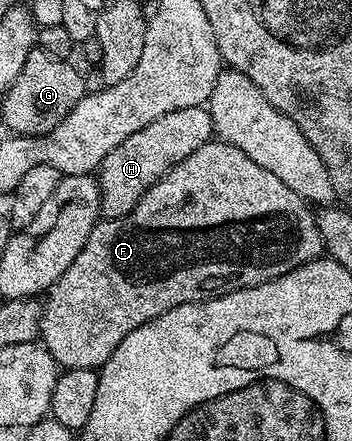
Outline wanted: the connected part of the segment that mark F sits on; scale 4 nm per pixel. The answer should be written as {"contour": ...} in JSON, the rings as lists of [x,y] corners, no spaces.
{"contour":[[[211,140],[207,144],[203,144],[203,148],[195,148],[195,152],[191,152],[191,156],[187,156],[187,160],[175,164],[175,168],[167,171],[141,197],[139,204],[135,204],[135,208],[130,214],[122,218],[106,218],[98,221],[95,228],[91,228],[91,236],[87,236],[87,244],[83,244],[83,252],[79,252],[79,256],[75,256],[75,264],[71,264],[71,268],[67,268],[67,272],[63,272],[63,276],[59,276],[59,280],[55,280],[55,284],[44,295],[39,338],[44,347],[49,350],[58,367],[65,370],[78,370],[79,368],[97,370],[109,359],[111,352],[115,352],[115,348],[119,348],[119,344],[128,334],[135,332],[135,328],[163,316],[163,312],[171,312],[171,308],[179,308],[179,304],[211,300],[223,296],[227,292],[251,288],[264,282],[274,282],[279,276],[283,276],[303,264],[313,262],[322,257],[322,254],[323,247],[321,233],[317,227],[317,215],[311,209],[310,203],[303,201],[295,192],[291,192],[291,188],[287,188],[287,184],[283,184],[283,180],[279,180],[279,176],[267,172],[267,168],[259,168],[259,164],[255,164],[255,160],[251,160],[251,156],[247,156],[247,152],[239,152],[239,148],[226,142]]]}

